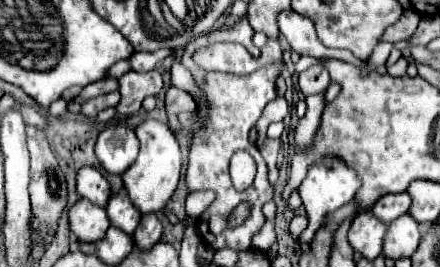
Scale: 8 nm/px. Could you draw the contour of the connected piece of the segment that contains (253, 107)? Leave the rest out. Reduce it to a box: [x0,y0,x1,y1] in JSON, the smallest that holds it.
[182,49,283,249]

